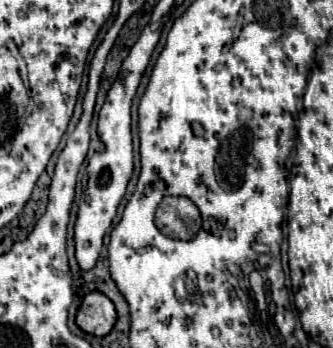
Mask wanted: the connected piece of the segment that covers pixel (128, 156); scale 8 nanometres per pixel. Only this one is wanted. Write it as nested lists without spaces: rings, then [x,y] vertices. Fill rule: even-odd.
[[[147,26],[141,34],[141,38],[135,42],[135,46],[129,50],[129,56],[125,58],[119,78],[115,80],[115,84],[111,86],[111,90],[107,92],[105,104],[99,112],[99,140],[103,142],[103,150],[95,152],[89,158],[87,164],[87,194],[89,200],[79,202],[79,212],[77,212],[77,222],[75,222],[75,258],[81,270],[89,270],[93,268],[93,264],[99,258],[101,246],[103,246],[103,236],[107,232],[107,228],[111,226],[115,214],[117,214],[117,206],[127,190],[129,178],[133,174],[133,146],[131,146],[131,102],[133,96],[137,92],[137,86],[141,82],[141,76],[151,60],[151,54],[159,42],[161,36],[161,26]]]

